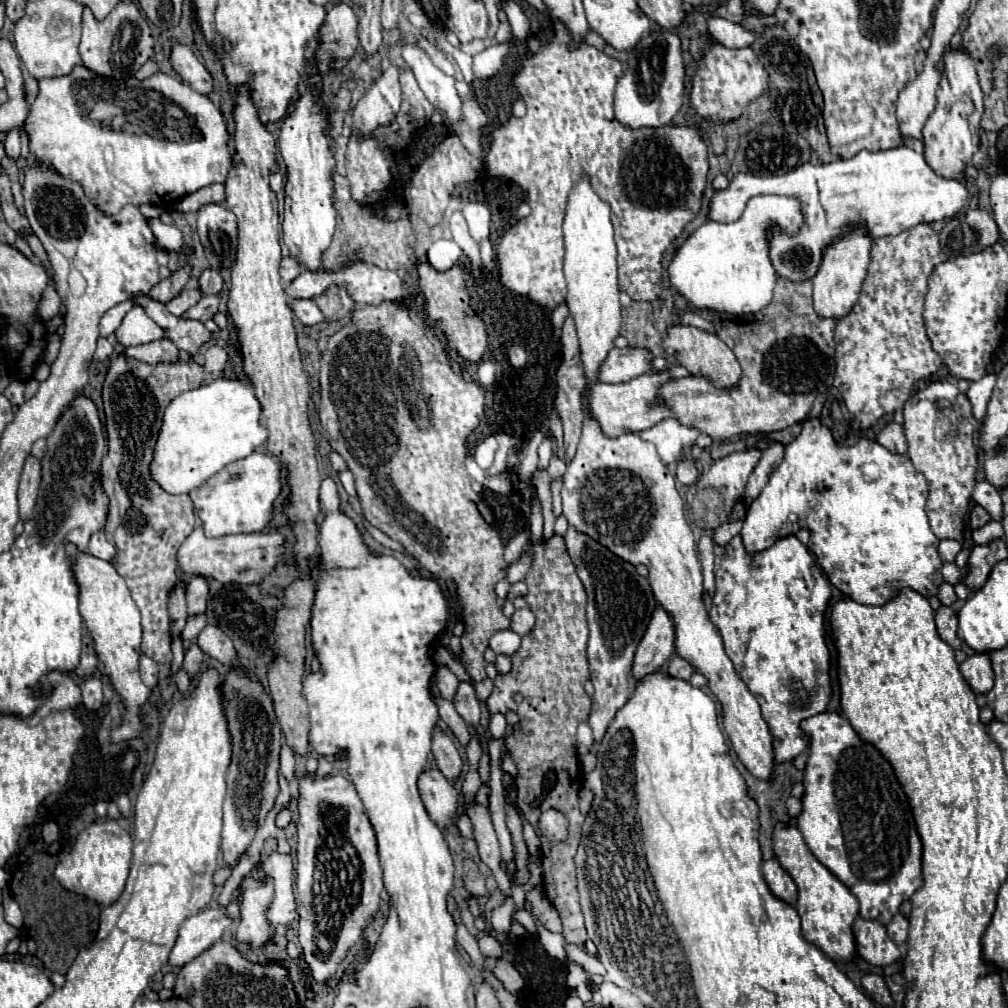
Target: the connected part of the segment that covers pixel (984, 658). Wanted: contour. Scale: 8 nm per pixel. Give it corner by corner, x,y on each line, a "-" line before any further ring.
973,654
959,668
975,694
985,694
993,688
993,668
987,654

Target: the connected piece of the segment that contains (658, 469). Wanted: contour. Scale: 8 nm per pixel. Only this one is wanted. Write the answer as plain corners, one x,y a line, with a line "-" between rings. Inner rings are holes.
585,406
585,418
583,418
583,434
579,440
579,448
571,464
567,464
567,470
563,474
563,514
567,516
569,524
573,524
579,532
589,534
591,538
599,540
603,546
607,546
613,554
619,558
631,562
631,564
645,564
649,568
649,582
653,588
655,599
675,620
675,650
681,658
689,660
697,672
701,672
709,680
711,692
719,698
723,706
723,726
729,734
731,746
737,752
743,766
759,780
773,780
773,736
767,728
767,722
761,718
759,702
749,692
745,682
735,672
731,660
725,654
723,640
709,620
709,614
703,606
703,574
701,574
701,562
697,556
697,546
693,540
691,526
683,518
683,500
675,488
675,478
669,474
667,466
661,462
655,446
651,442
641,440
633,432
625,432
617,438
609,438
599,422
593,418
591,410

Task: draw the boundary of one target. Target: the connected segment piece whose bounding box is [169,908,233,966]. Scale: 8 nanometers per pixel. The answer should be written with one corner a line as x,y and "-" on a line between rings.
205,908
187,918
179,928
179,938
169,954
169,966
185,966
211,944
215,944
223,930
233,920
225,916
225,908

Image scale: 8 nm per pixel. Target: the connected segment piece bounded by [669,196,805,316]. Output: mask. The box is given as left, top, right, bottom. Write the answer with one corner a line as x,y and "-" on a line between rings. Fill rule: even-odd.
753,196
741,218
729,224
713,222
699,226
675,252
669,264
671,286
679,290
691,308
707,308
729,314
755,314
773,298
777,272
769,258
773,226
785,234
797,234
803,226
801,200
789,196

